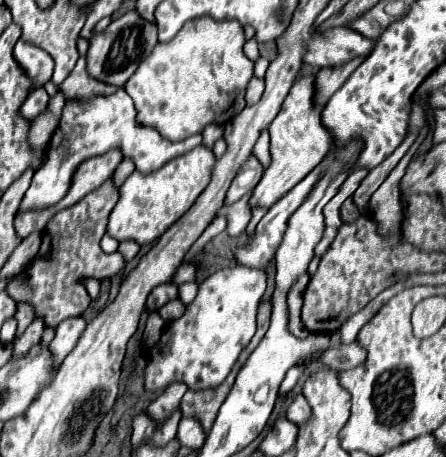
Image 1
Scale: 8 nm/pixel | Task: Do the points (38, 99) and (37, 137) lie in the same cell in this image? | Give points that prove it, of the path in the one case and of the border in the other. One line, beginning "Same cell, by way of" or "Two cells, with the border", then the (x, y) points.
Two cells, with the border (32, 121), (37, 116), (40, 116), (41, 114), (45, 114), (45, 112), (47, 112), (47, 108), (49, 107), (49, 98)

